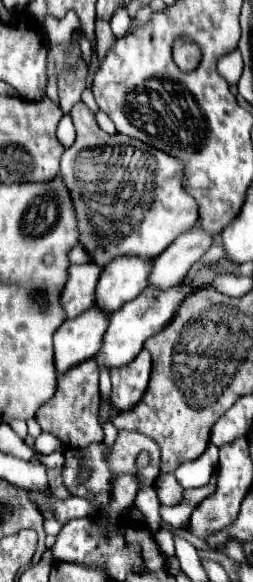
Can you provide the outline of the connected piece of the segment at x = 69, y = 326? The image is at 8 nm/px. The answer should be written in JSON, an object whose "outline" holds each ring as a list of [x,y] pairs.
{"outline":[[[86,310],[74,320],[64,320],[62,326],[54,332],[54,366],[56,374],[64,374],[76,364],[94,358],[102,336],[106,332],[108,316]]]}

